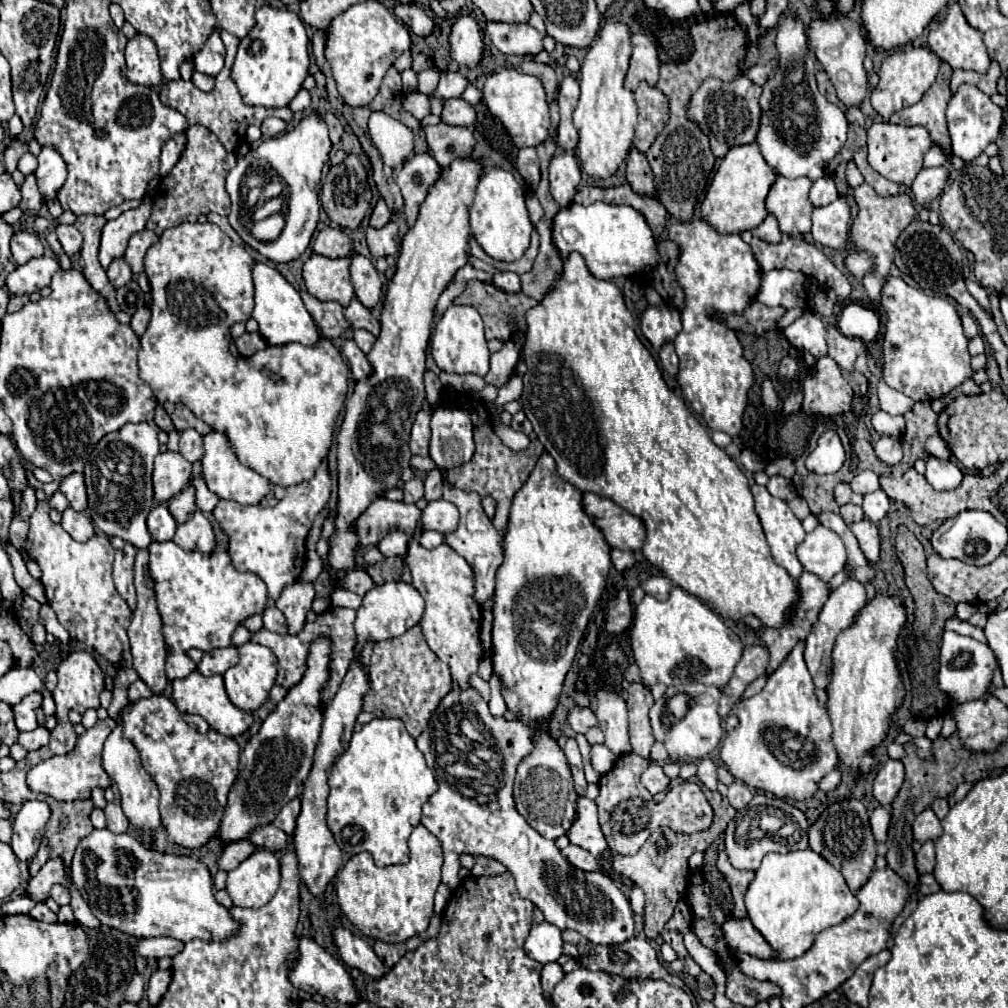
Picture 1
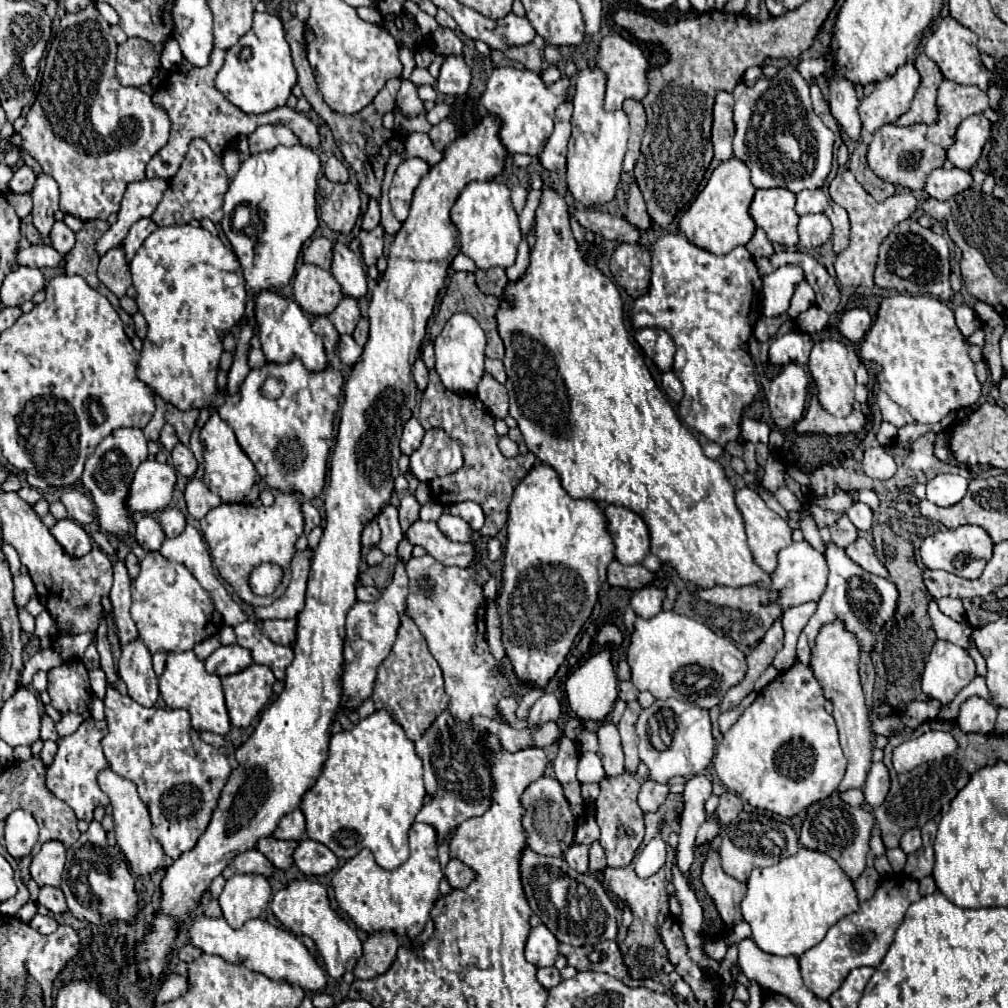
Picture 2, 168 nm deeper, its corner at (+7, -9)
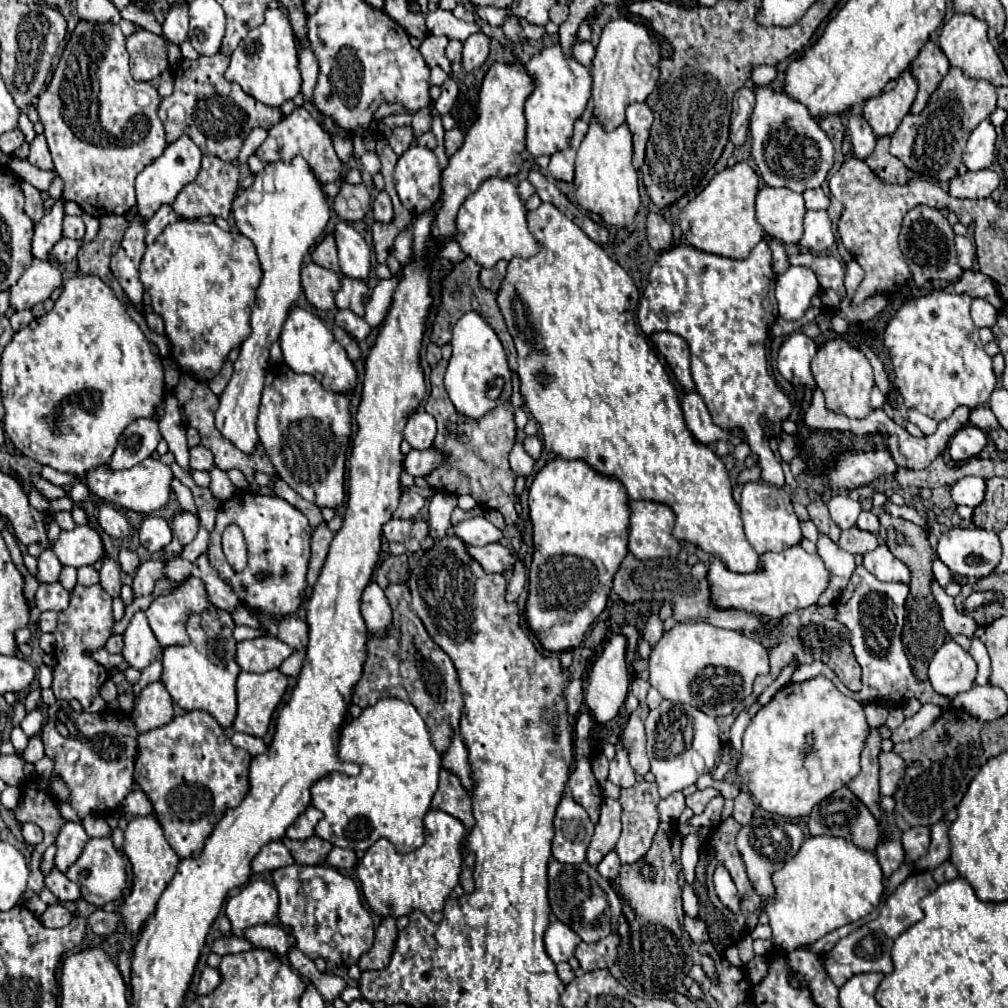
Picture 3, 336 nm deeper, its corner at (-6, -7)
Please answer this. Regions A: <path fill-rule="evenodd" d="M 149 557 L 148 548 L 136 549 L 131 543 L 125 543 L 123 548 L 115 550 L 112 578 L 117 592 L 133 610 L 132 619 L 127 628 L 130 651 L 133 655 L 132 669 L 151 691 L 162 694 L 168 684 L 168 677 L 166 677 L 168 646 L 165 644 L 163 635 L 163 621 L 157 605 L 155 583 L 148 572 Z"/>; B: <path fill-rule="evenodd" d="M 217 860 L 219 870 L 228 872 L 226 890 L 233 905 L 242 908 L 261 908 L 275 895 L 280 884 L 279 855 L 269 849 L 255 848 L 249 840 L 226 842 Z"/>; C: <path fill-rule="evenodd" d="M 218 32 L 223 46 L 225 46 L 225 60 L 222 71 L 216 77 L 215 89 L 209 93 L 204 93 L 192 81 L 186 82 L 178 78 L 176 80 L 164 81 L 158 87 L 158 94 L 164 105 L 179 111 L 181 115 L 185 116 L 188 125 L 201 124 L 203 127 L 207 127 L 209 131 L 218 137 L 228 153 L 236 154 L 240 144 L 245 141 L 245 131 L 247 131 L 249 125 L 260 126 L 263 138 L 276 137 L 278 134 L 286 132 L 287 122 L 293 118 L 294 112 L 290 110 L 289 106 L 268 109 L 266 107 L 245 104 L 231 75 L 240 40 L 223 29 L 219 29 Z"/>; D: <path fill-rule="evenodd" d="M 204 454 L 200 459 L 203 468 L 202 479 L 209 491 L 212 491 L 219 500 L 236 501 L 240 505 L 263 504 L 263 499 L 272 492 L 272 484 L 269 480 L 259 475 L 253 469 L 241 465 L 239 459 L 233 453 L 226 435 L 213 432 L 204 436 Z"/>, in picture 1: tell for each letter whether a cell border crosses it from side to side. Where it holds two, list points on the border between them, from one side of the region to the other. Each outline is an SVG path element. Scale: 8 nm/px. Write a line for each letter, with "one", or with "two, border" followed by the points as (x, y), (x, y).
A: two, border (138, 549), (135, 553), (133, 564), (133, 586), (135, 588), (135, 606), (133, 610)
B: two, border (255, 850), (241, 861), (227, 871)
C: two, border (286, 122), (279, 116), (268, 115), (261, 122), (260, 126)
D: one

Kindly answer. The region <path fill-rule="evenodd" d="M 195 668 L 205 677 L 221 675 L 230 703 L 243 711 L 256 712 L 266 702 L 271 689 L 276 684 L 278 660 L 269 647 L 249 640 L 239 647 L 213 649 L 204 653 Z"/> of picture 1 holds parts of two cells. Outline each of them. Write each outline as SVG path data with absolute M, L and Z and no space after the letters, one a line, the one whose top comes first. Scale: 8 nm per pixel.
M251 640L237 647L237 652L237 665L227 669L222 676L224 687L230 703L233 703L235 707L243 709L243 711L256 712L266 702L271 689L276 684L278 660L274 653L269 650L269 647Z
M225 647L219 649L213 649L203 654L203 658L199 663L196 663L196 671L199 671L201 675L210 677L213 675L225 674L225 671L230 667L237 665L238 652L237 647Z

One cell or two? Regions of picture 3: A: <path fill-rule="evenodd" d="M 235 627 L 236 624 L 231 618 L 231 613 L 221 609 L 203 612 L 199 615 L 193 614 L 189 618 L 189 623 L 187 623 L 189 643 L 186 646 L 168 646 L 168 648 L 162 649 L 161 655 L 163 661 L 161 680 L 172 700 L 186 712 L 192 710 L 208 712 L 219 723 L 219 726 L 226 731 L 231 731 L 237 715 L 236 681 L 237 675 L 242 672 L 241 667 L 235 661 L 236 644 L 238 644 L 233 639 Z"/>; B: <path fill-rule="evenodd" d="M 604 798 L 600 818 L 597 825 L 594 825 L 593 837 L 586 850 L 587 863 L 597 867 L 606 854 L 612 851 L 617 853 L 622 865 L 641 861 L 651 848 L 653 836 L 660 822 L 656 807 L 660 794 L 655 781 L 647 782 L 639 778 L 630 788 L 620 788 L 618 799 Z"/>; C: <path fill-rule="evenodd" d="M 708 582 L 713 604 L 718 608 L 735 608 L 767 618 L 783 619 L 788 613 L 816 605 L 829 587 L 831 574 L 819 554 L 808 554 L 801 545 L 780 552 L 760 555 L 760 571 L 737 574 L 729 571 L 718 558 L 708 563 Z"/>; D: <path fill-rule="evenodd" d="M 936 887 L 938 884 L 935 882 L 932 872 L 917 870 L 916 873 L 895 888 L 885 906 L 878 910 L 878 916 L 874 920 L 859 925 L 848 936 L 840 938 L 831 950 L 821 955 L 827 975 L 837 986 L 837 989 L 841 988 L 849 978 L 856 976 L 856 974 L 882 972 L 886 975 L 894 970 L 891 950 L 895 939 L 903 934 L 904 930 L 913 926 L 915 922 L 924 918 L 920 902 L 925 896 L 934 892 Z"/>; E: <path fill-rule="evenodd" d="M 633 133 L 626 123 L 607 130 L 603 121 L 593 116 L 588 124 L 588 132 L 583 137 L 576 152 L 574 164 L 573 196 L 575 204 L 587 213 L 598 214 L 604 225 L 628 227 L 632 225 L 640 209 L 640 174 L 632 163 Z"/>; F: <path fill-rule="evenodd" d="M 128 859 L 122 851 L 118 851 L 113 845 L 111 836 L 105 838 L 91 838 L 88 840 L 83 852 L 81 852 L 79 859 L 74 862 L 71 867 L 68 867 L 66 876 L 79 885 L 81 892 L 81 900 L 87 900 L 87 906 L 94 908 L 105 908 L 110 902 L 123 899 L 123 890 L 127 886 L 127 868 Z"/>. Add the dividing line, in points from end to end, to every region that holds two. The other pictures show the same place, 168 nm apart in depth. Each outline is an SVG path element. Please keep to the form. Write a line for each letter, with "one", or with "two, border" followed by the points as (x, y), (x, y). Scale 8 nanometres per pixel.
A: one
B: two, border (618, 799), (617, 801), (621, 807), (619, 817), (621, 829), (615, 842), (614, 850)
C: one
D: one
E: one
F: one

